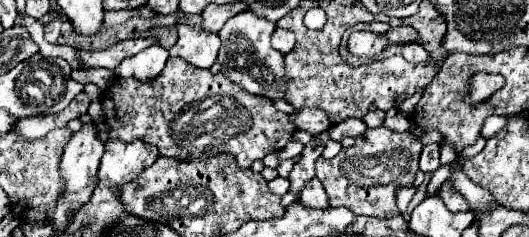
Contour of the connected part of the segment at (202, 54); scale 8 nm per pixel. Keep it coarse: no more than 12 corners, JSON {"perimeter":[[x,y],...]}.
{"perimeter":[[176,24],[170,56],[210,68],[220,48],[218,34]]}

